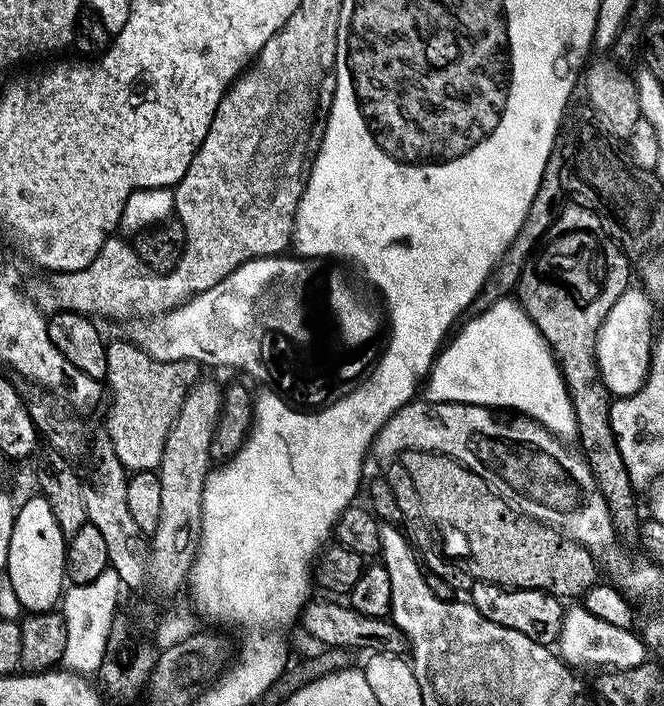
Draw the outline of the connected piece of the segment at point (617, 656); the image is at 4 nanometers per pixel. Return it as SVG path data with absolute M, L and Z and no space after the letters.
M582 604L571 606L565 611L562 630L556 650L569 667L594 666L593 668L632 669L645 663L648 648L643 639L631 629L614 626L604 619L595 618Z

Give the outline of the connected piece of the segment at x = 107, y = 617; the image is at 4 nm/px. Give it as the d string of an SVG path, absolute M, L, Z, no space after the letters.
M107 568L94 582L71 585L62 597L62 611L66 622L66 654L62 664L67 671L77 674L96 674L102 666L106 653L107 636L111 620L118 613L116 603L120 600L122 585L118 574Z

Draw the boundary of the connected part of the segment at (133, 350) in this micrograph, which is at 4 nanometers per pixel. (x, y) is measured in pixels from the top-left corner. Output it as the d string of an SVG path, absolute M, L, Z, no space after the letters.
M109 339L106 344L106 392L108 388L112 401L102 424L114 446L114 454L118 454L118 462L129 473L150 472L159 469L166 438L188 389L201 379L202 368L193 360L155 360L128 340Z

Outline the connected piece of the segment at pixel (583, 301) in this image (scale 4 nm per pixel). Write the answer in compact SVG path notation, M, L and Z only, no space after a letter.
M575 202L565 203L562 208L562 216L563 212L564 221L560 221L560 218L553 219L552 226L546 233L546 242L541 243L539 247L533 251L532 255L528 257L526 266L522 270L522 278L516 283L514 296L520 307L524 309L524 313L530 318L530 322L534 322L534 326L540 331L542 338L548 344L549 348L552 349L552 357L556 360L556 365L560 367L560 373L564 375L564 385L568 388L568 397L574 406L574 418L576 419L575 439L577 441L580 440L580 444L578 443L579 451L582 453L584 459L587 460L588 465L591 466L594 478L598 482L602 494L606 498L610 516L616 527L617 534L622 538L629 538L628 536L635 537L637 533L639 533L642 523L642 515L640 516L639 510L636 509L636 495L638 495L638 492L630 482L630 474L626 470L626 462L622 462L622 454L618 450L616 435L610 426L610 406L612 405L612 400L610 399L610 393L606 390L606 386L600 380L600 371L596 365L596 336L600 332L602 322L606 318L606 314L610 314L610 306L614 306L614 302L618 302L618 298L630 286L630 280L628 280L628 260L624 257L624 255L626 255L625 249L608 235L608 231L604 228L604 221L598 218L598 214L594 214L589 208L584 208L582 205Z

